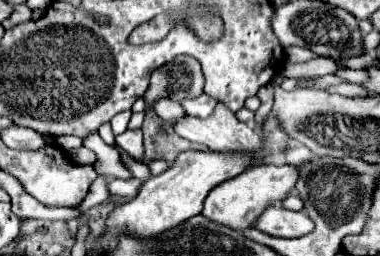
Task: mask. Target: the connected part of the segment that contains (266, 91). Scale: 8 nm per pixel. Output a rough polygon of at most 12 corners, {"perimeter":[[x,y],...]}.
{"perimeter":[[271,84],[257,93],[260,107],[255,112],[256,130],[262,133],[263,123],[272,110],[274,89]]}

